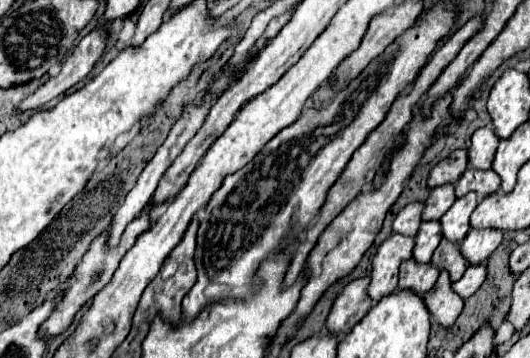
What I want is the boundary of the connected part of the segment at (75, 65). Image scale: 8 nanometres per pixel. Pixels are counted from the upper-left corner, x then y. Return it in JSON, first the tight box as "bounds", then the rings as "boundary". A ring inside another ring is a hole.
{"bounds":[16,26,108,112],"boundary":[[[100,26],[94,28],[88,36],[84,36],[80,40],[80,44],[74,48],[72,56],[68,56],[66,62],[62,64],[58,76],[48,78],[34,94],[30,94],[28,98],[24,98],[18,104],[16,112],[34,110],[34,108],[50,102],[52,98],[64,94],[68,88],[72,88],[82,78],[86,78],[88,72],[94,68],[96,60],[102,56],[104,46],[106,46],[106,38],[108,38],[108,34]]]}

